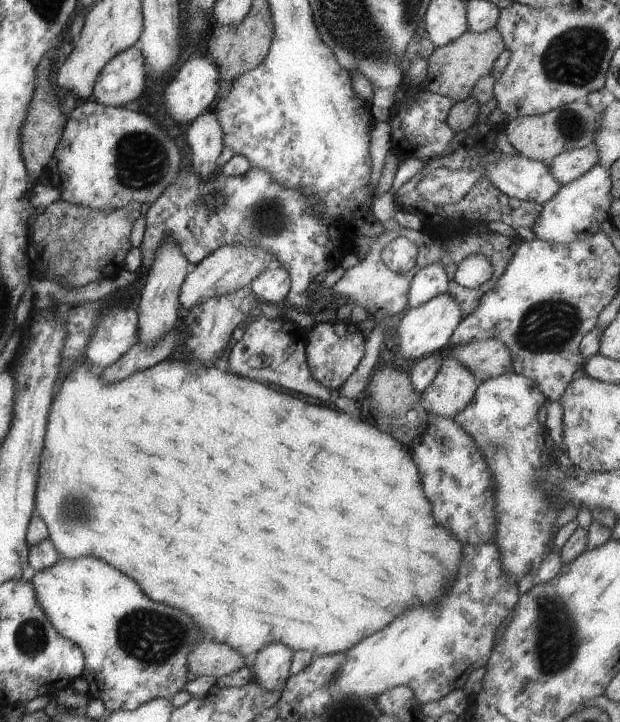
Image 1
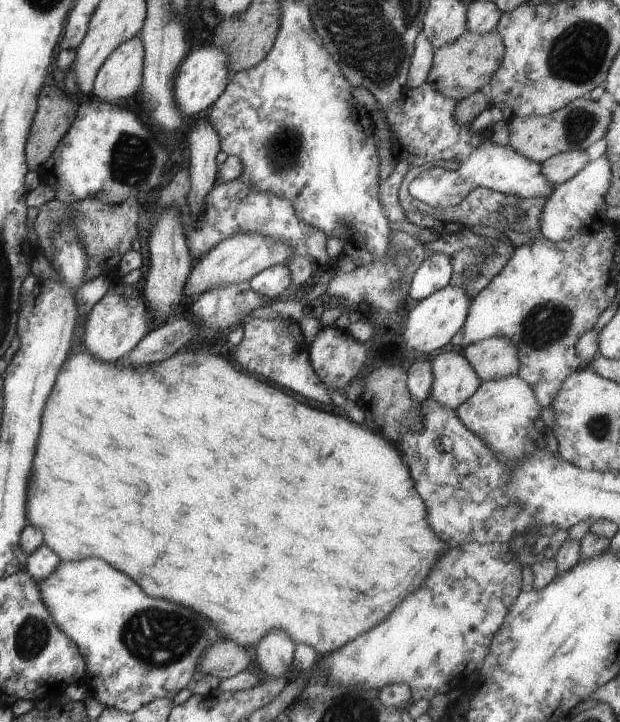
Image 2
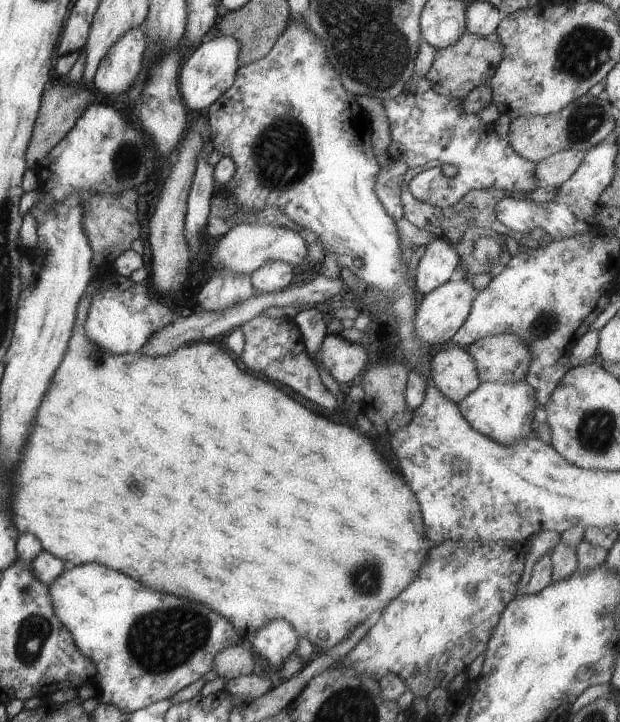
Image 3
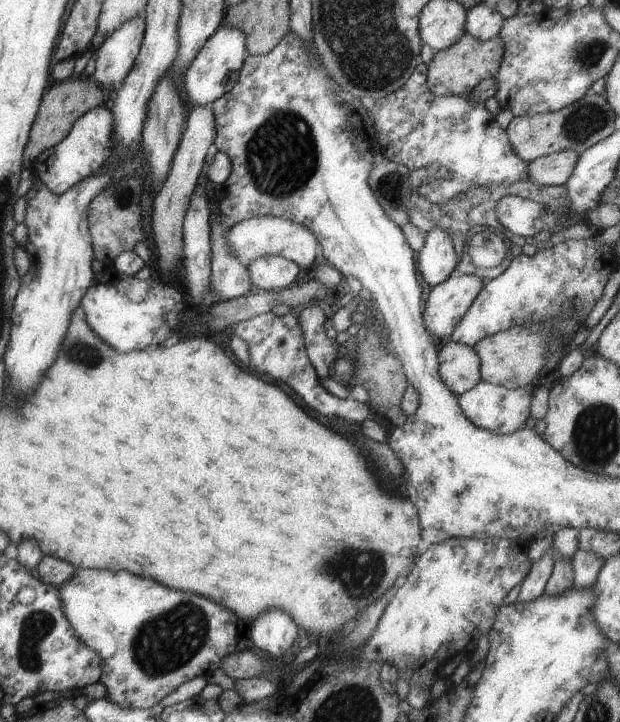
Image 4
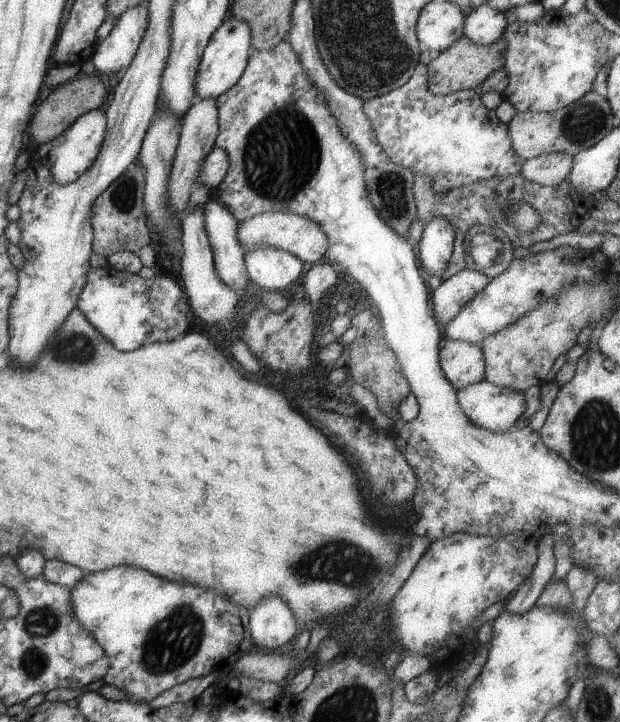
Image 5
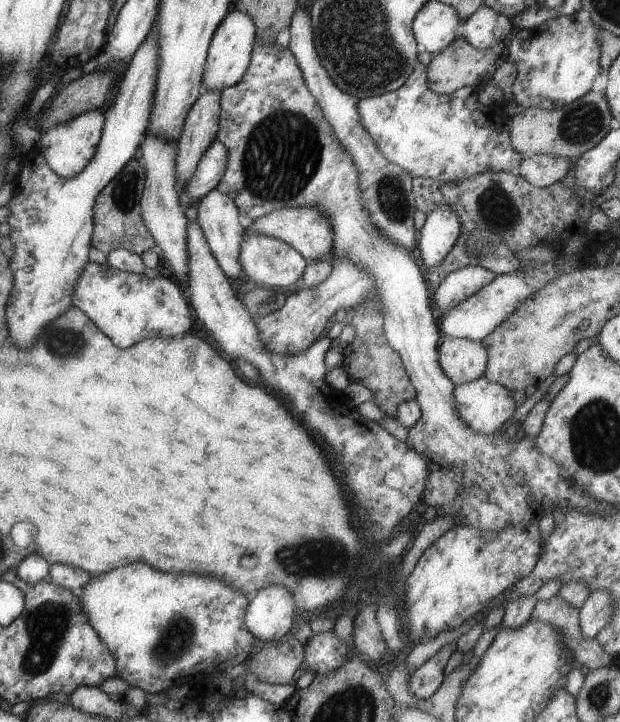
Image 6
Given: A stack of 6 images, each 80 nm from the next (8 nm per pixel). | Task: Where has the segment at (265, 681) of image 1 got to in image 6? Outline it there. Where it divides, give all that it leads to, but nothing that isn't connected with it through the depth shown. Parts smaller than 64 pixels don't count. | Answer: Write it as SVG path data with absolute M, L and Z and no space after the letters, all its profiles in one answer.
M268 585L249 601L245 623L258 640L280 641L292 632L296 616L290 591L280 585Z

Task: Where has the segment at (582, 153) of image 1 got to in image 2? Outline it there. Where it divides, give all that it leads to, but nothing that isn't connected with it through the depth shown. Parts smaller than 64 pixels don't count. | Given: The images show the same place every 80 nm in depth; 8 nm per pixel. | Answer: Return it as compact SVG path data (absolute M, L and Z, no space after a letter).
M586 150L558 153L541 164L541 171L554 186L558 186L574 178L590 161Z

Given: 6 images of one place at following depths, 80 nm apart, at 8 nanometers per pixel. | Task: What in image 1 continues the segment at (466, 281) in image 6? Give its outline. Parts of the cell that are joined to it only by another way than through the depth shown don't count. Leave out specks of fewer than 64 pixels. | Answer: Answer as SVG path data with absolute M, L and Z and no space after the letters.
M449 293L440 294L428 300L426 304L408 310L396 328L398 350L402 358L416 361L428 355L445 353L454 330L458 328L463 318L464 312L460 304Z

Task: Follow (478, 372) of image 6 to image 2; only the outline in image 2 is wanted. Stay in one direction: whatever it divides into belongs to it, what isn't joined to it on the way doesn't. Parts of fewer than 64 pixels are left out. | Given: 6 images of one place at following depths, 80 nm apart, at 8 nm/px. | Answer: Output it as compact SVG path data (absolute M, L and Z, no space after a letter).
M461 350L438 354L431 367L433 376L428 398L454 412L479 389L481 380Z

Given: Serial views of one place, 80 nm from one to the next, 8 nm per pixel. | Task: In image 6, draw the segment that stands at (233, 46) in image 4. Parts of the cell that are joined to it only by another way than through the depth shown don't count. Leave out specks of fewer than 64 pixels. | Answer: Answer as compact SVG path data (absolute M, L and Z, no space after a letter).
M231 9L224 21L218 26L214 37L208 48L206 70L202 84L207 90L225 90L240 82L248 69L251 54L254 51L254 40L256 37L256 26L248 14Z

